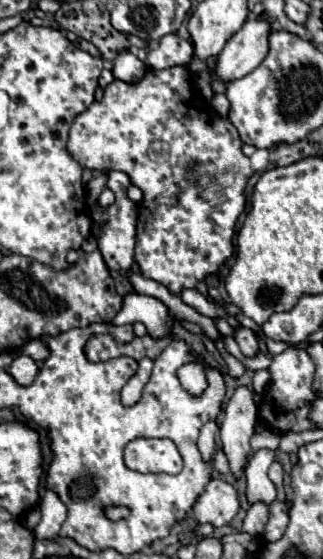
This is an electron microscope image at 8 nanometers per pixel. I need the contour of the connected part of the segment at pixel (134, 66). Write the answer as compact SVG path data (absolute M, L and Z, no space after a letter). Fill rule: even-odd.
M122 50L114 60L112 74L122 82L138 82L146 74L146 64L140 62L132 52Z

